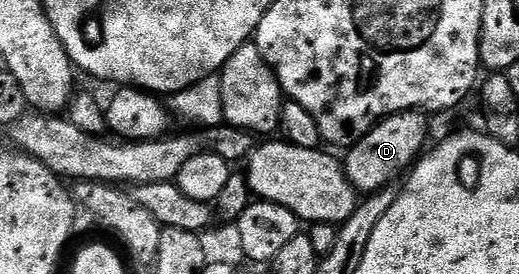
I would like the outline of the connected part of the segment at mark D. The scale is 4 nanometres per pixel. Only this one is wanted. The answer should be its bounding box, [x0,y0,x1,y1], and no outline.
[344,110,427,196]

